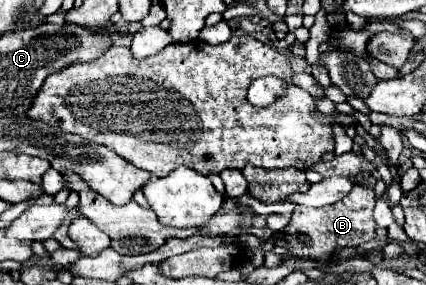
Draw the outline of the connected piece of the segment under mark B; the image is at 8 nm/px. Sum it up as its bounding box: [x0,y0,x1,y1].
[283,185,375,265]

